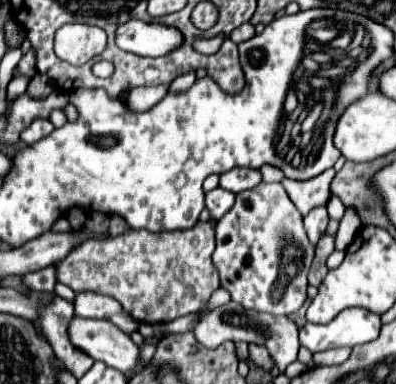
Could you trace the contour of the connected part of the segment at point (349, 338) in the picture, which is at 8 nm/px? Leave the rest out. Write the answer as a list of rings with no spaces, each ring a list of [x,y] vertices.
[[[350,307],[326,325],[306,323],[300,329],[300,345],[312,353],[334,347],[354,347],[376,339],[380,325],[380,315],[362,307]]]

